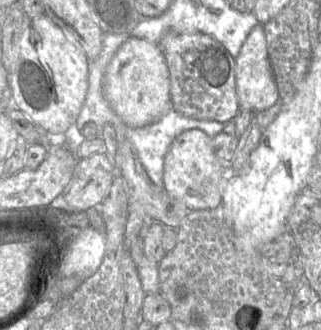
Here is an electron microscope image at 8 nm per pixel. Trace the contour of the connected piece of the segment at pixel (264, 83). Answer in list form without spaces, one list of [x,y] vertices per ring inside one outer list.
[[[261,23],[251,30],[236,58],[236,92],[240,108],[254,113],[272,107],[279,99],[279,91],[269,61],[266,37]]]

